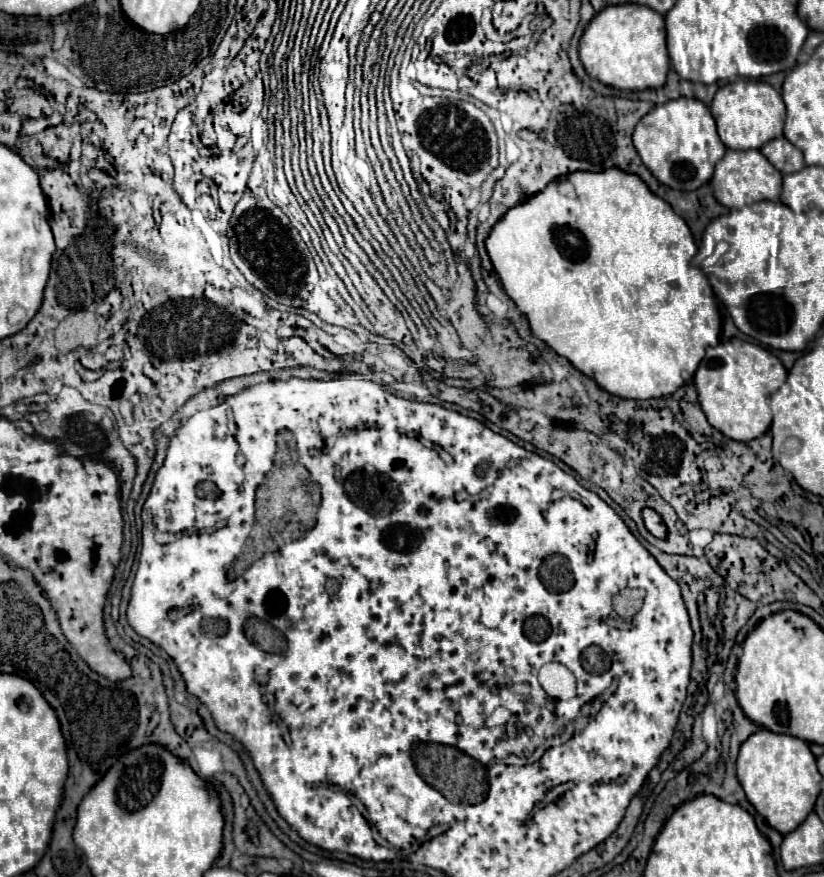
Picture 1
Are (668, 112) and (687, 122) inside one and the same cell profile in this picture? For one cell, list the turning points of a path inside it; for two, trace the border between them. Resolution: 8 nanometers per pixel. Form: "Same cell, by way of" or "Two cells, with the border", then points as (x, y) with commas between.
Same cell, by way of (678, 116)

